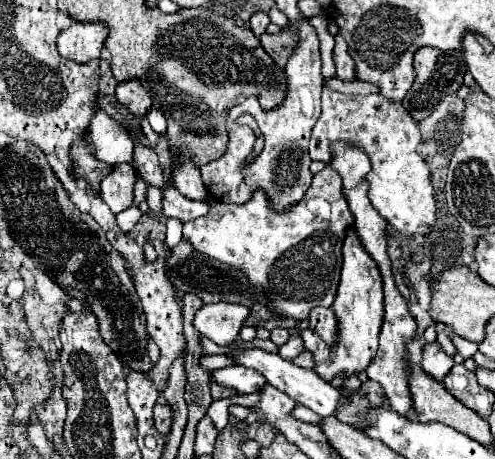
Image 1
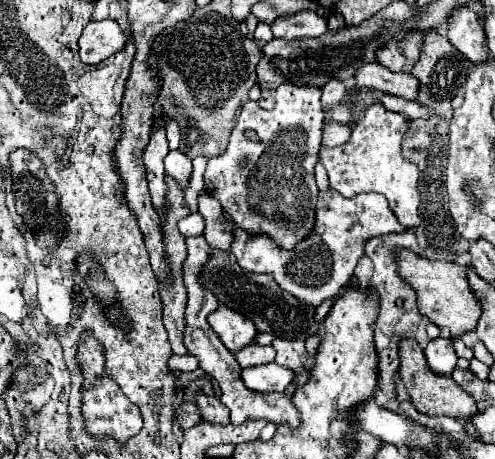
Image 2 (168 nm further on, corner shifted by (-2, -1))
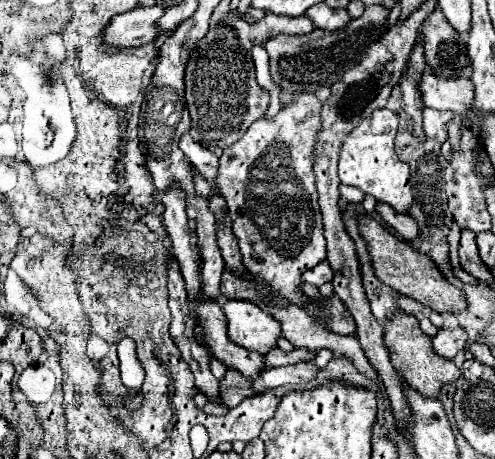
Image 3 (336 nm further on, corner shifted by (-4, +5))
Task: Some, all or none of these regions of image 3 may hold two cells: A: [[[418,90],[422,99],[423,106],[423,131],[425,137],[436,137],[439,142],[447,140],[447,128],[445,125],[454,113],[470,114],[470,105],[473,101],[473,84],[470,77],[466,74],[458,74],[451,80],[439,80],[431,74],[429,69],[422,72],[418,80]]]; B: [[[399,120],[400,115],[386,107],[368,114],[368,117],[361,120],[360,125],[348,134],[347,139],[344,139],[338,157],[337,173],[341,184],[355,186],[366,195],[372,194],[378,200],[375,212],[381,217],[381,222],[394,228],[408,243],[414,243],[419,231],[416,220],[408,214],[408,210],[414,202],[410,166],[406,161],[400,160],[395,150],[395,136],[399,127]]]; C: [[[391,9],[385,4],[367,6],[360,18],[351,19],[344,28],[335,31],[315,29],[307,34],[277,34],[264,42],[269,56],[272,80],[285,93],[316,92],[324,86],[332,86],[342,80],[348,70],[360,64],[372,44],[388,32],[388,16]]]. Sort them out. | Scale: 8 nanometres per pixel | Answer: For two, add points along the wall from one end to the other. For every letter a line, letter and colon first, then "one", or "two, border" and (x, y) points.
A: two, border (425, 107), (432, 107), (437, 111), (450, 110), (453, 113)
B: two, border (378, 201), (384, 201), (397, 211), (407, 213)
C: one

